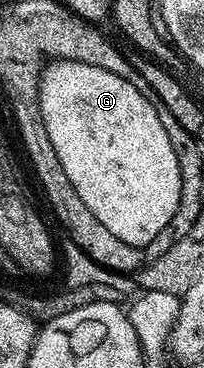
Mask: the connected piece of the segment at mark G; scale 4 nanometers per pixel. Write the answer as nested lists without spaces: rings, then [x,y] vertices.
[[[56,59],[48,62],[39,76],[39,117],[43,132],[47,134],[47,140],[53,145],[53,153],[57,153],[57,161],[61,169],[65,169],[65,177],[69,177],[77,197],[81,197],[81,201],[89,205],[93,217],[97,217],[97,221],[101,221],[101,225],[105,225],[109,233],[113,233],[131,246],[144,248],[166,229],[178,209],[178,201],[181,198],[181,170],[178,168],[177,155],[172,142],[169,141],[169,136],[161,125],[152,96],[143,87],[133,85],[127,79],[117,77],[117,73],[109,69],[101,69],[97,65],[89,65],[76,59]]]

